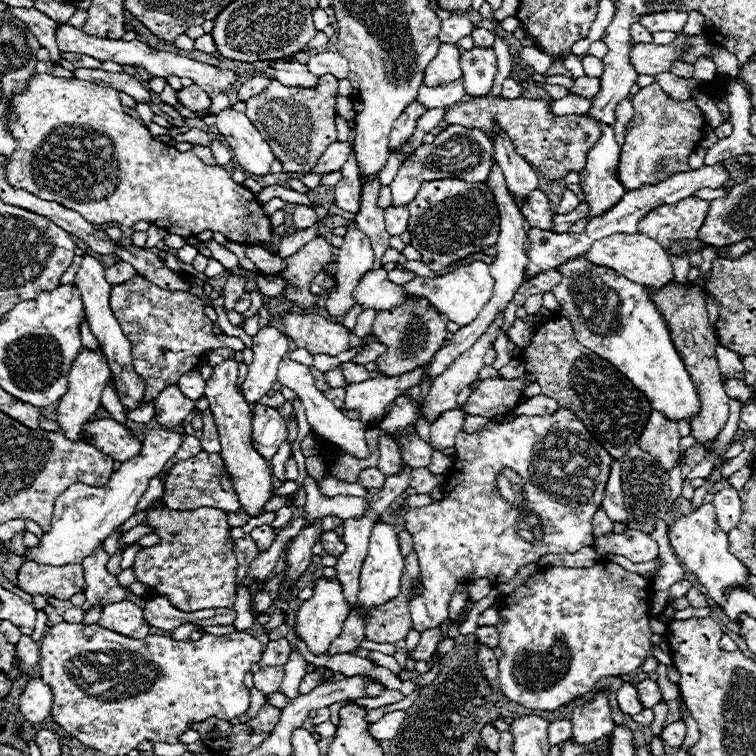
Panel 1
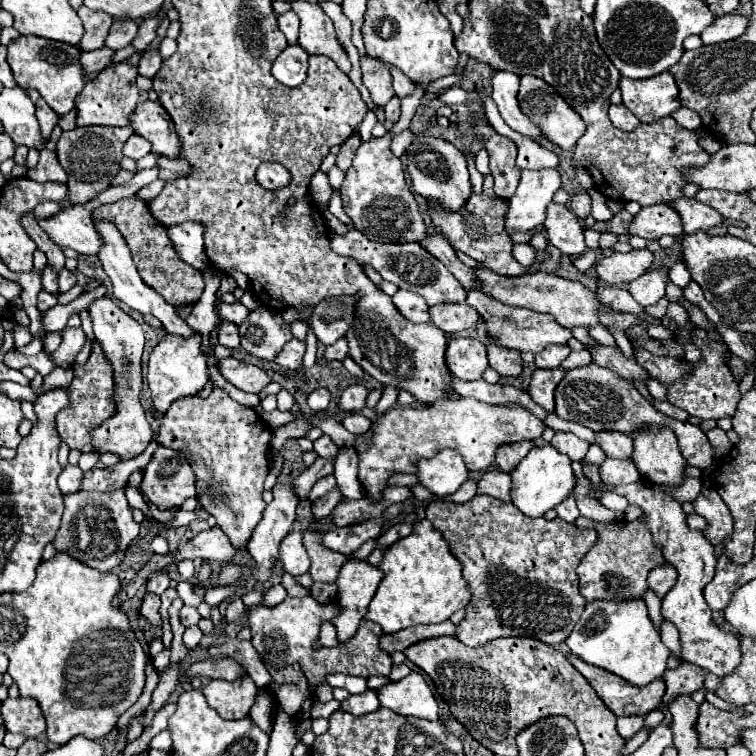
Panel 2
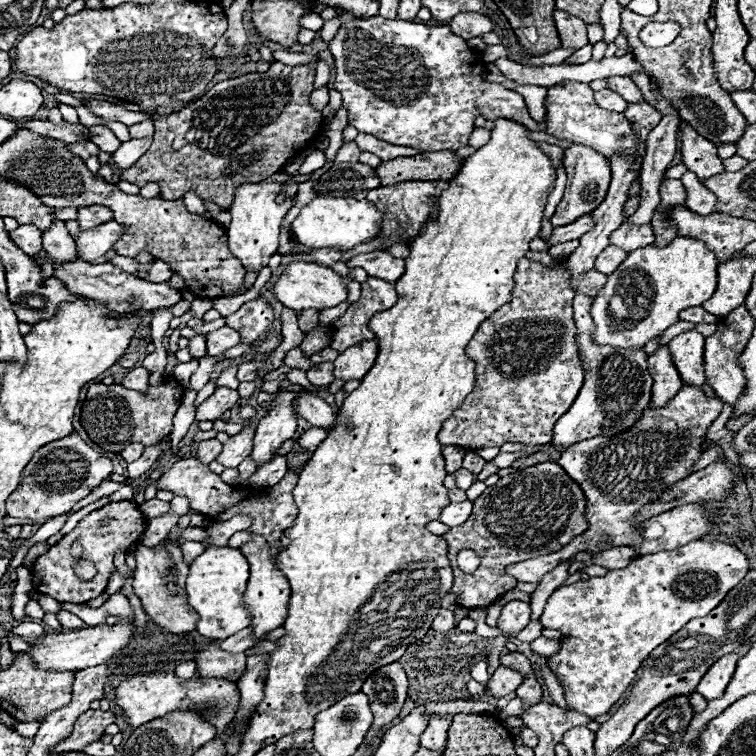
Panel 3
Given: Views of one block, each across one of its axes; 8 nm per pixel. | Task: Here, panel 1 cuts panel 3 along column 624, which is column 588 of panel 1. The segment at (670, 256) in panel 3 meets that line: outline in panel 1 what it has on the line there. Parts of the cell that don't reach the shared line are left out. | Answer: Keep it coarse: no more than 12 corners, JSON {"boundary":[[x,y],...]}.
{"boundary":[[584,256],[550,292],[578,342],[672,420],[700,410],[642,284]]}

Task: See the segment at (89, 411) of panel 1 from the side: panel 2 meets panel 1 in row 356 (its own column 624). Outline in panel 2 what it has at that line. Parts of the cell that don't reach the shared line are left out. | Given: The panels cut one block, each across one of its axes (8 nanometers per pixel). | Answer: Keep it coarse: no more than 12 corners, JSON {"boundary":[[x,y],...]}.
{"boundary":[[670,72],[622,78],[622,104],[640,122],[680,108]]}

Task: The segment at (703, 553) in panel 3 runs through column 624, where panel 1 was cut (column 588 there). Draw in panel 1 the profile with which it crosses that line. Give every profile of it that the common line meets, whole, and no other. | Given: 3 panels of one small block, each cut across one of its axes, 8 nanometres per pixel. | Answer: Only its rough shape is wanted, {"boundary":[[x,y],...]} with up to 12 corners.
{"boundary":[[548,566],[502,598],[506,698],[556,710],[650,656],[650,580]]}

